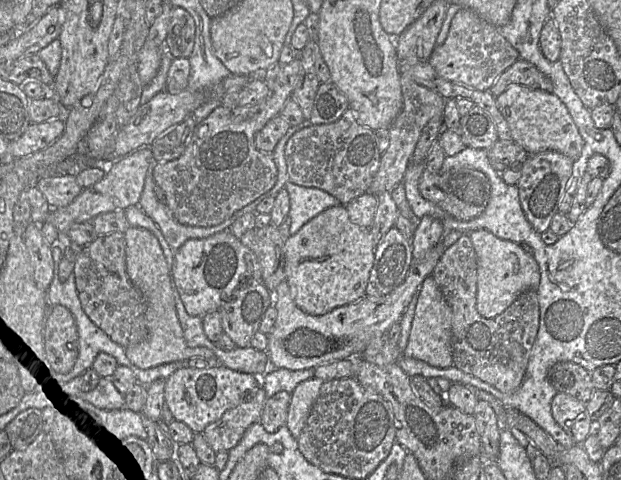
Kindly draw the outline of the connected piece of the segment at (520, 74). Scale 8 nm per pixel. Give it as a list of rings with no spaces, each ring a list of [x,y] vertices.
[[[518,59],[507,68],[497,78],[489,91],[494,97],[497,97],[512,84],[519,84],[547,92],[552,92],[553,90],[551,79],[542,73],[535,65],[522,59]]]

